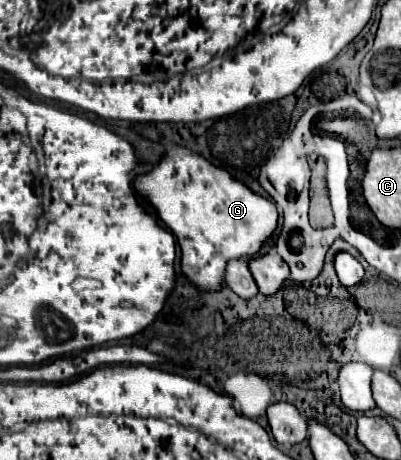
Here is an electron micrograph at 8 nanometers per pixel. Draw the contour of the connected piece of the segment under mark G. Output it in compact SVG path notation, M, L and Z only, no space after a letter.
M175 147L151 173L139 175L135 187L179 239L185 277L205 291L217 289L223 283L229 259L253 257L277 227L279 215L273 201L255 195L227 171L213 167L185 147Z

